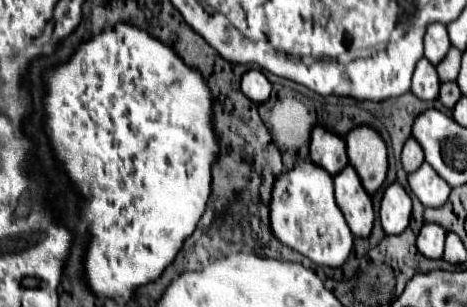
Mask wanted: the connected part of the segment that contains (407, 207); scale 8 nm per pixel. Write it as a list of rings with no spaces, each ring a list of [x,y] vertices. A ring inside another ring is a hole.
[[[393,183],[385,189],[379,217],[387,235],[399,235],[407,229],[411,217],[411,197],[399,183]]]

